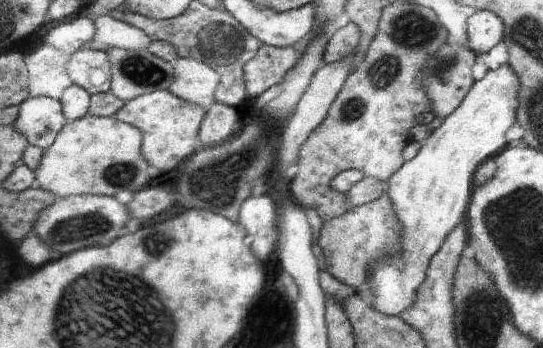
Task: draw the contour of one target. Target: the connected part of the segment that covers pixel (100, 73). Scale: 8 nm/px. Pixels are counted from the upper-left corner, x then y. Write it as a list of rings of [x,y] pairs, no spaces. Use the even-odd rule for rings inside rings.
[[[89,45],[82,47],[67,61],[65,71],[69,79],[85,88],[90,96],[110,91],[113,70],[106,51],[91,49]]]

